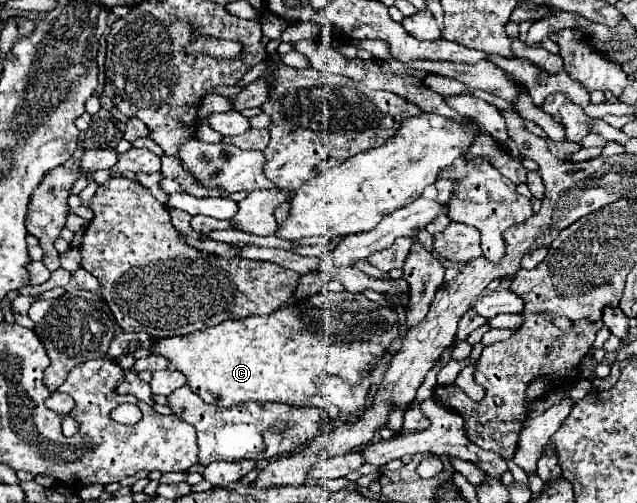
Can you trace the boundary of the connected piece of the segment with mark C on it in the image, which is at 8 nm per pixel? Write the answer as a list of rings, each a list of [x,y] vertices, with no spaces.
[[[323,292],[307,298],[301,304],[279,308],[269,316],[249,316],[243,320],[227,320],[213,328],[177,336],[159,338],[153,344],[153,352],[169,360],[169,368],[179,370],[187,378],[187,386],[205,402],[229,408],[247,400],[255,402],[291,402],[299,406],[313,406],[317,394],[317,378],[321,372],[341,376],[345,382],[355,384],[361,380],[361,372],[375,366],[377,358],[399,336],[397,312],[387,310],[363,294],[351,292]]]

